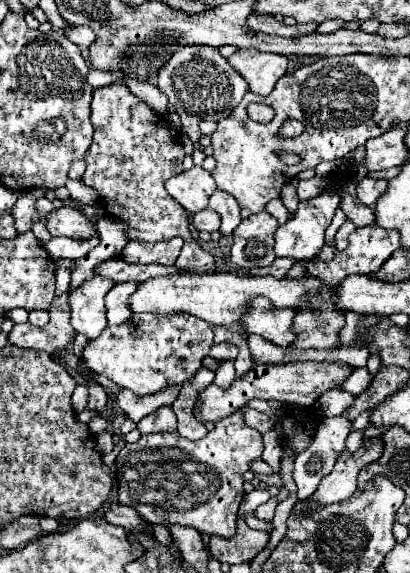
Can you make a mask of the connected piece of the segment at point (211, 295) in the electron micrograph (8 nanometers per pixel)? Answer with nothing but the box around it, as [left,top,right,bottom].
[128,272,318,326]

